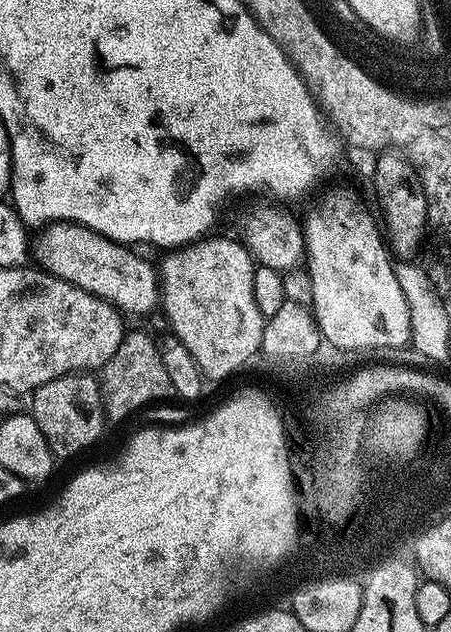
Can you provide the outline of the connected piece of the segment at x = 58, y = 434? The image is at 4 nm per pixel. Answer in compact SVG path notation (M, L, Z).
M95 373L63 374L31 391L30 398L32 418L38 428L42 428L42 436L46 436L46 444L50 444L57 459L72 458L90 449L103 436L106 427L104 392L101 379Z

